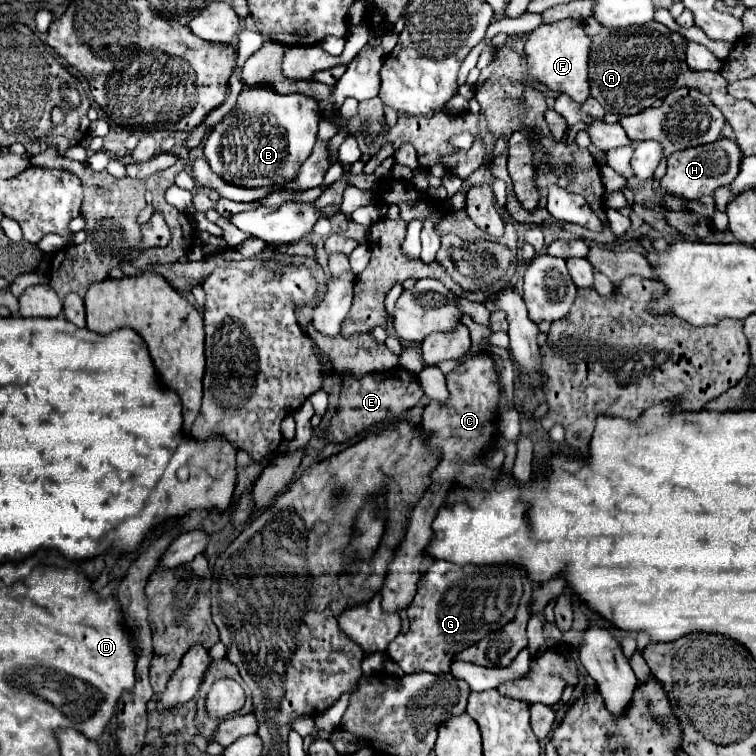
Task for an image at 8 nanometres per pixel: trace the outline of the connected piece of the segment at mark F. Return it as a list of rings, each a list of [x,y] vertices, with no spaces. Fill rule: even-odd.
[[[560,20],[548,26],[542,24],[530,34],[524,46],[530,76],[558,94],[568,94],[578,104],[582,104],[590,96],[588,54],[590,54],[590,38],[584,34],[582,22],[578,20]]]

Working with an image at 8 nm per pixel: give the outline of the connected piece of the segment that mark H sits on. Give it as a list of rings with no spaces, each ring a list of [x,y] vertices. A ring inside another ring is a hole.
[[[718,138],[716,142],[704,146],[680,150],[668,158],[668,172],[660,180],[660,186],[668,194],[672,192],[686,196],[688,200],[696,200],[706,194],[712,194],[720,186],[728,186],[740,172],[740,160],[742,160],[742,150],[738,148],[738,142],[730,138]]]

